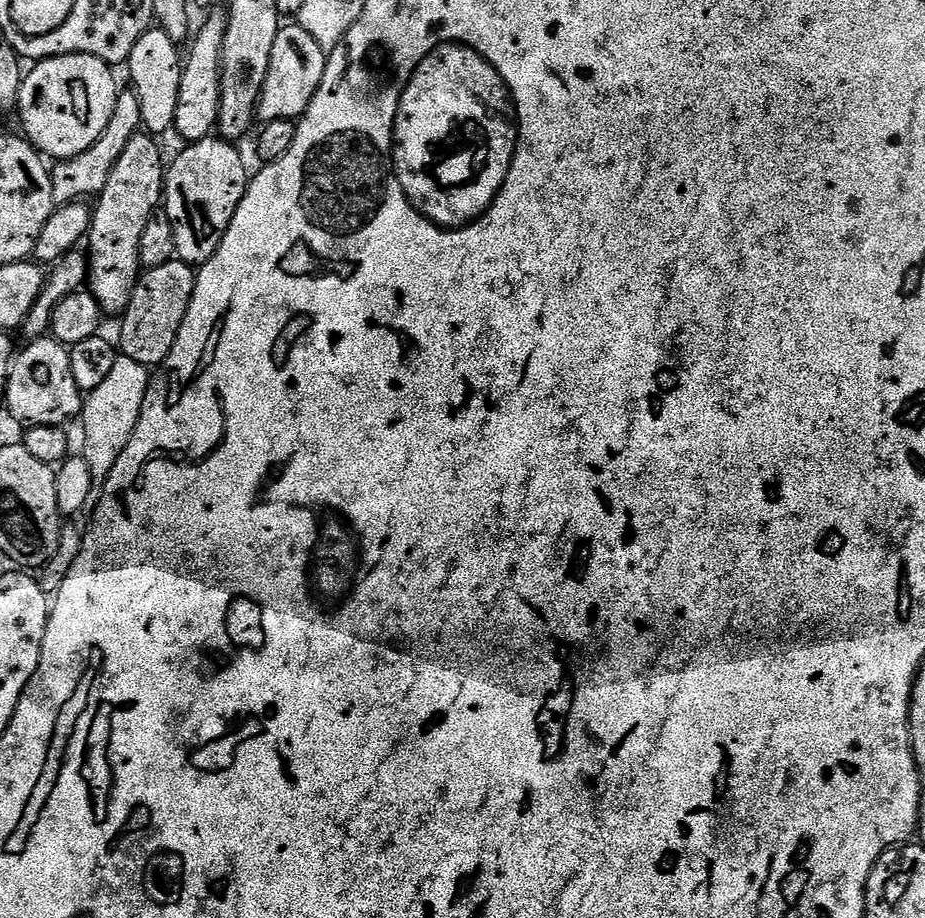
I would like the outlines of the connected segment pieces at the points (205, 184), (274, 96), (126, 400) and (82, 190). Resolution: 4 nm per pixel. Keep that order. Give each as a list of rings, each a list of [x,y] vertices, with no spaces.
[[[223,138],[188,144],[167,165],[162,211],[174,226],[176,259],[193,266],[205,264],[218,250],[248,189],[250,171],[235,143]]]
[[[285,23],[278,38],[274,38],[274,50],[270,50],[270,70],[260,95],[259,119],[264,124],[279,120],[299,121],[310,106],[327,65],[328,57],[322,46],[318,46],[318,42],[314,42],[314,38],[310,38],[310,34],[306,34],[299,23]]]
[[[117,355],[114,367],[109,376],[84,396],[84,407],[78,417],[78,424],[84,427],[84,449],[82,455],[86,466],[90,466],[92,489],[90,498],[82,506],[85,517],[92,517],[94,510],[98,510],[98,502],[102,498],[102,490],[106,486],[106,478],[110,478],[110,470],[114,470],[114,462],[122,450],[126,450],[126,442],[134,434],[138,426],[138,418],[142,414],[142,402],[146,398],[146,390],[150,379],[149,369],[142,367],[134,358]]]
[[[124,90],[117,95],[114,114],[110,122],[106,122],[106,130],[102,130],[102,138],[90,146],[90,150],[82,150],[69,160],[62,160],[51,165],[52,198],[57,205],[74,204],[99,197],[100,191],[110,182],[110,170],[118,166],[118,158],[122,158],[122,150],[130,146],[130,142],[142,128],[142,106],[131,90]]]

